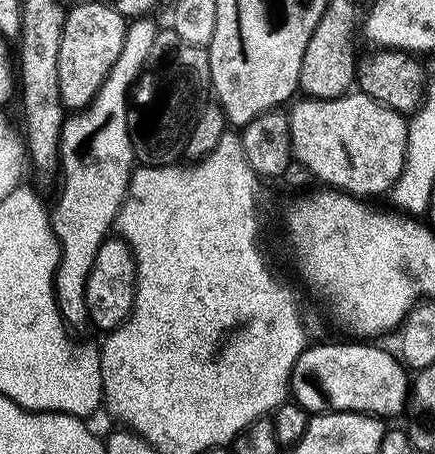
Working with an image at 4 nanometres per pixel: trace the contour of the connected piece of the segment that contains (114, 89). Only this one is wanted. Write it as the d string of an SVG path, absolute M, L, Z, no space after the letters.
M137 18L126 27L123 50L119 50L119 58L115 58L111 74L107 74L93 101L86 108L74 111L61 127L61 193L51 204L49 221L61 247L57 272L53 275L53 288L57 292L61 316L73 330L89 319L85 301L87 278L91 274L95 254L99 254L99 246L114 227L117 211L127 194L129 177L135 171L135 157L129 137L129 91L137 75L144 68L146 71L157 48L155 38L159 28L151 21L149 18Z

